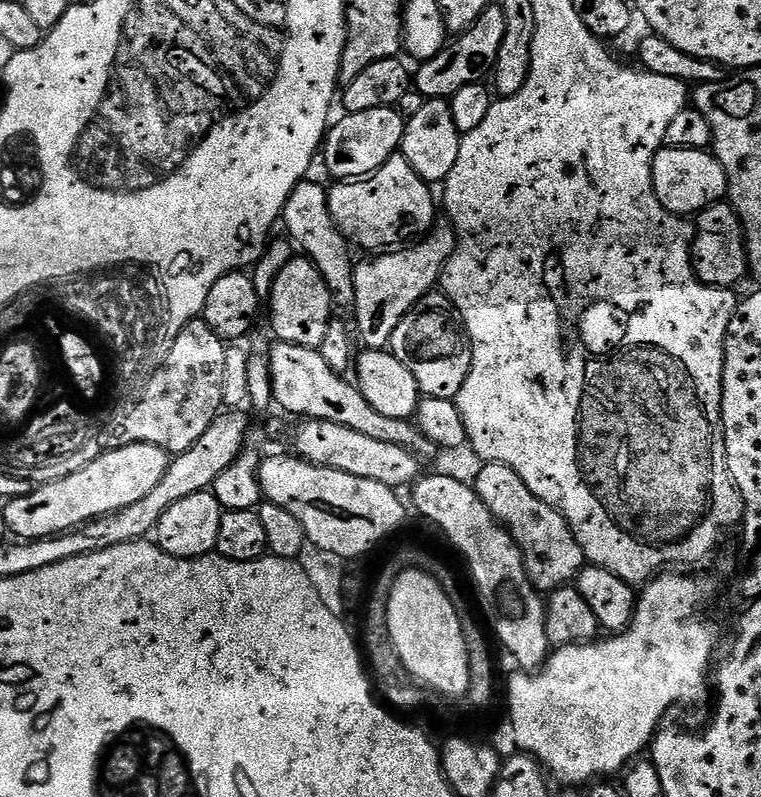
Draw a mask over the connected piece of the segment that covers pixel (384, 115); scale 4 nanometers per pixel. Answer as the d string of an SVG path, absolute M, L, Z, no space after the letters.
M380 107L378 110L347 113L342 116L342 120L335 121L329 127L322 145L322 160L324 156L324 164L331 179L338 182L363 179L380 169L399 151L406 120L396 111L395 107Z

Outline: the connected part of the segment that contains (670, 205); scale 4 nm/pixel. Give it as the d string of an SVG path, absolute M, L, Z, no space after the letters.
M661 148L652 163L652 181L658 202L662 202L666 210L683 217L687 217L688 212L699 214L711 204L723 201L728 191L728 179L722 166L711 151L703 148Z

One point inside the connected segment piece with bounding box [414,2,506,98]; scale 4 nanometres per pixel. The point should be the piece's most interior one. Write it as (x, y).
(463, 62)

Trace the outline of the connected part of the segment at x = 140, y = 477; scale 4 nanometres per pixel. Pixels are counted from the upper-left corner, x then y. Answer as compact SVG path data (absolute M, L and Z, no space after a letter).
M121 443L120 448L112 448L101 451L99 456L89 459L82 470L74 470L66 478L49 480L41 483L33 492L25 491L23 494L16 494L7 501L4 508L4 524L13 532L13 537L20 540L40 540L44 536L58 536L62 532L71 532L88 523L89 520L96 520L100 516L105 516L111 512L122 510L126 506L134 506L134 502L142 502L158 482L168 473L170 457L167 452L163 452L158 446L149 444L126 444Z

